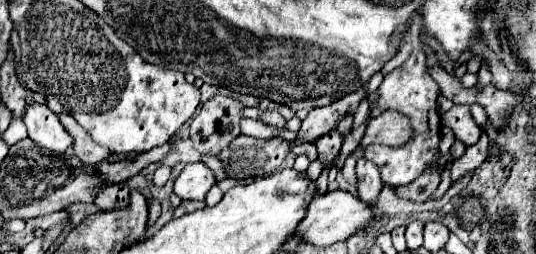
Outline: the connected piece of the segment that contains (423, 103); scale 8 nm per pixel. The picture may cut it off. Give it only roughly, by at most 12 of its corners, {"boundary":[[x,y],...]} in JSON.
{"boundary":[[416,46],[384,76],[376,106],[410,116],[414,136],[362,156],[384,184],[410,184],[436,168],[440,88]]}

